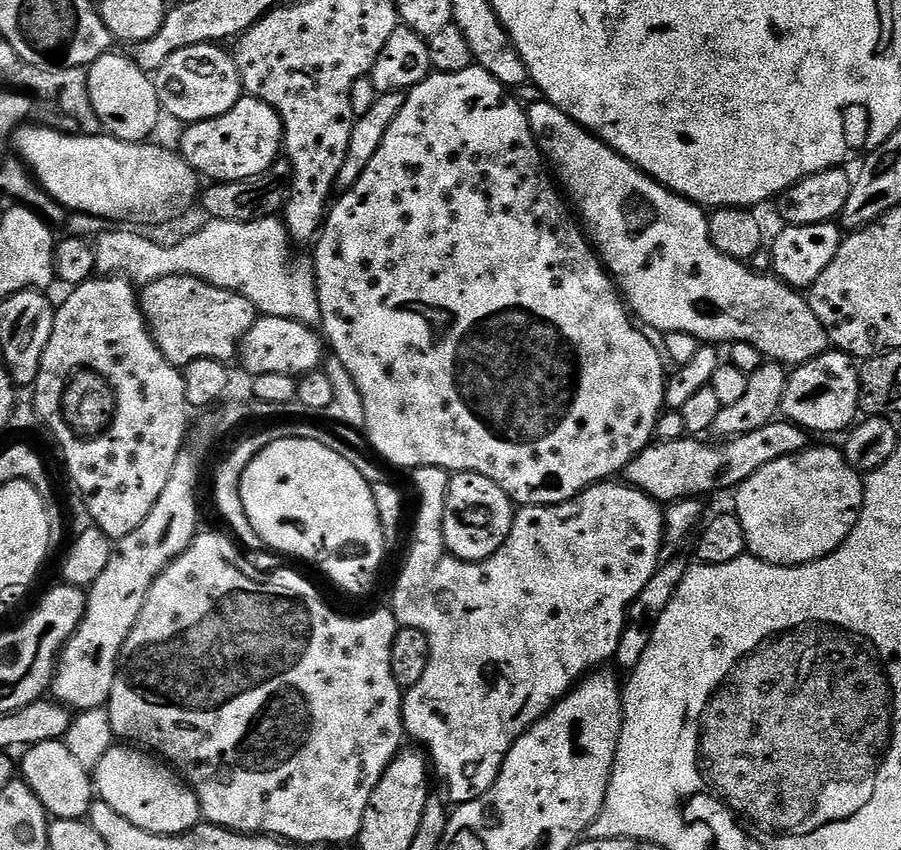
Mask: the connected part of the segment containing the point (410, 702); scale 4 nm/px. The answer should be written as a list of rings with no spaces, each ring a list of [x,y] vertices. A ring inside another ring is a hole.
[[[417,468],[411,473],[412,480],[420,488],[428,488],[420,496],[420,513],[416,516],[416,533],[412,536],[412,549],[408,552],[408,561],[400,572],[400,581],[392,592],[392,605],[390,611],[396,617],[397,625],[405,628],[417,628],[426,634],[430,642],[430,666],[426,666],[426,674],[422,679],[403,693],[404,702],[404,731],[412,736],[417,745],[426,753],[434,776],[444,783],[448,791],[447,799],[453,800],[453,805],[459,806],[486,794],[490,786],[498,778],[498,774],[504,765],[506,754],[526,734],[532,725],[537,724],[555,704],[572,691],[573,687],[580,683],[585,676],[603,669],[604,664],[615,661],[618,642],[622,638],[624,623],[628,620],[628,608],[646,590],[646,582],[654,578],[656,569],[662,563],[660,551],[666,548],[664,539],[664,513],[665,509],[657,501],[651,500],[645,492],[640,492],[627,483],[612,484],[616,482],[601,482],[586,488],[572,500],[565,504],[545,504],[543,506],[524,506],[513,515],[512,529],[506,538],[506,542],[490,558],[474,562],[459,560],[453,556],[444,545],[444,493],[448,486],[449,473],[443,468]]]

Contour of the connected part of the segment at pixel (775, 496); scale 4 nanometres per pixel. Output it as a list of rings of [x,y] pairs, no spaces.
[[[809,446],[796,456],[762,466],[734,495],[734,511],[746,530],[748,552],[767,564],[796,568],[840,549],[860,517],[864,480],[848,465],[839,447]]]

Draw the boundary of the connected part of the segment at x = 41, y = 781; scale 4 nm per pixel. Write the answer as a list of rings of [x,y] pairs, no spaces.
[[[63,740],[33,744],[23,756],[24,761],[21,764],[19,761],[18,764],[19,775],[24,783],[30,786],[30,790],[38,794],[38,802],[42,802],[49,817],[58,820],[62,818],[82,820],[87,817],[94,799],[94,780],[89,769],[84,768],[82,762],[76,761],[70,750],[66,750]]]

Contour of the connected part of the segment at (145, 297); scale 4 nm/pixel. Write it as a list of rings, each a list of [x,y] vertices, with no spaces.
[[[193,276],[158,278],[158,282],[143,285],[139,297],[140,312],[146,318],[148,329],[156,339],[156,345],[162,350],[164,357],[181,370],[198,358],[214,358],[218,362],[231,365],[239,357],[244,335],[250,330],[250,326],[254,326],[258,318],[257,310],[250,302],[250,298]]]

